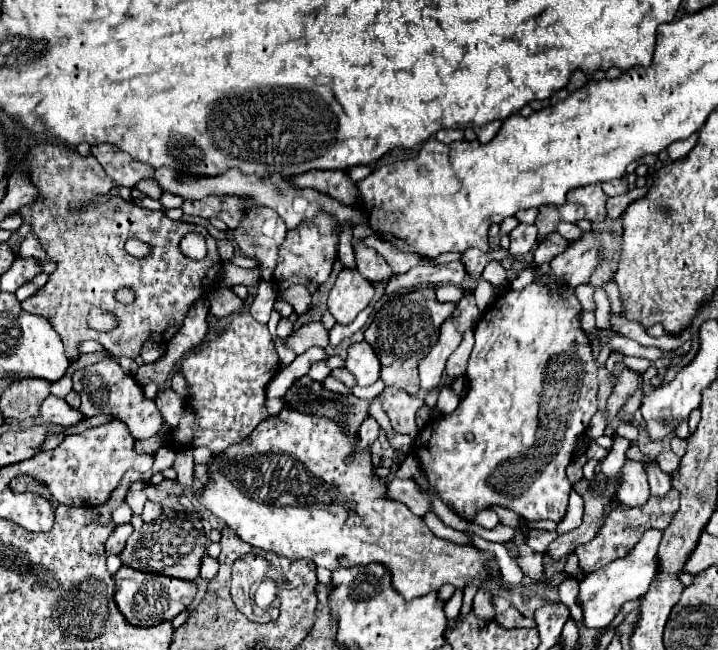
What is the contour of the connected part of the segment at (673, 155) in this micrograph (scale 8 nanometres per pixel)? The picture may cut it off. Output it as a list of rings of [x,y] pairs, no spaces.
[[[694,133],[694,135],[692,135],[690,139],[686,139],[686,141],[672,143],[672,145],[668,147],[668,155],[670,155],[670,159],[672,159],[672,161],[676,161],[676,159],[686,157],[686,155],[690,153],[690,149],[696,145],[696,141],[698,141],[698,133]]]

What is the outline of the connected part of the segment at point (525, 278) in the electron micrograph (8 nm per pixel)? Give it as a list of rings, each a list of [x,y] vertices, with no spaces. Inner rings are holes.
[[[528,267],[528,269],[520,271],[520,275],[512,281],[512,289],[520,291],[520,289],[524,289],[528,283],[532,283],[532,281],[534,281],[534,271],[536,271],[536,267]]]

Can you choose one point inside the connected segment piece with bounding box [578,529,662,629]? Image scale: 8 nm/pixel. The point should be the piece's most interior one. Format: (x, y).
(602, 593)

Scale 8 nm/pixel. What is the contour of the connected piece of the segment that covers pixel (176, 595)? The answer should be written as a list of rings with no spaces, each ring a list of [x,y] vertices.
[[[120,567],[114,575],[116,579],[116,605],[124,619],[128,619],[134,627],[154,627],[164,621],[172,621],[178,613],[182,613],[192,599],[196,597],[198,585],[194,581],[182,581],[166,575],[154,575],[154,573],[142,573],[134,571],[130,567]]]

